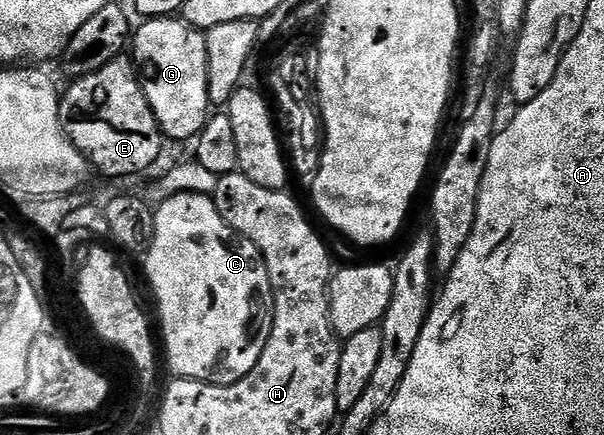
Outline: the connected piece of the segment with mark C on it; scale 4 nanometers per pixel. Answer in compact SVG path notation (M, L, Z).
M183 193L170 199L162 199L156 204L153 212L153 239L144 252L143 258L145 258L145 275L149 278L150 285L153 286L153 295L157 298L157 311L161 314L161 331L165 334L165 355L169 358L170 369L174 371L172 374L179 379L194 379L200 383L214 383L220 387L226 387L247 377L247 373L251 373L251 369L259 365L259 357L263 357L263 349L267 345L273 324L271 277L267 273L267 265L259 249L255 249L251 241L242 239L225 224L210 196Z

